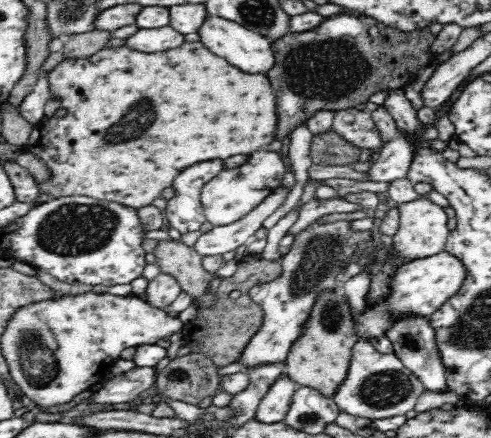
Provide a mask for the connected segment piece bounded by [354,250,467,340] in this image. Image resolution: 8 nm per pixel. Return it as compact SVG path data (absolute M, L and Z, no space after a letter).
M450 251L438 252L438 254L412 259L398 268L398 272L392 278L392 296L386 298L376 308L366 305L366 312L362 317L354 317L356 320L356 333L358 336L370 337L385 334L385 328L389 322L402 313L420 314L429 317L434 314L446 301L458 294L466 280L466 265L460 258L454 256Z

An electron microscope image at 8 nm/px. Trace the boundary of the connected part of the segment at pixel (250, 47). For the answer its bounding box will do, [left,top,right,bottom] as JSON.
[197,13,275,72]

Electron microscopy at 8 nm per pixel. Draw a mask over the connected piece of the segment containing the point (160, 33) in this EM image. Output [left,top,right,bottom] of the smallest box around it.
[124,25,184,54]

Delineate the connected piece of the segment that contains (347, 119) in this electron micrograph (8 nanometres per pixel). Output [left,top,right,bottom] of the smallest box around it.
[333,107,388,150]

